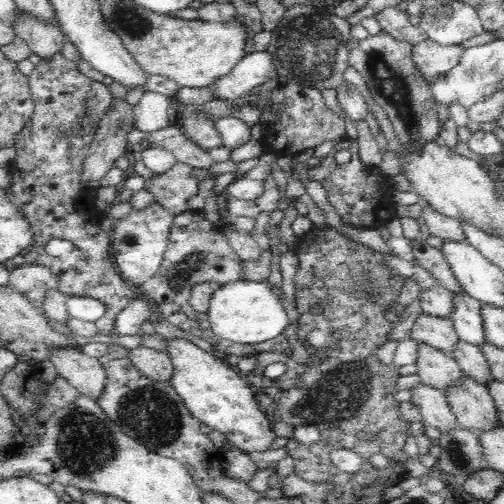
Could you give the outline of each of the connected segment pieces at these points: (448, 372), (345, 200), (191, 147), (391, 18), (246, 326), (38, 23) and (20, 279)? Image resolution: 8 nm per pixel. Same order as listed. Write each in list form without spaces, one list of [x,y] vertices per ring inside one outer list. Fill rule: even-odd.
[[[422,341],[417,344],[415,364],[417,374],[424,384],[434,385],[442,390],[462,376],[453,353],[444,352]]]
[[[352,138],[334,144],[331,151],[320,160],[318,166],[308,170],[308,179],[318,182],[326,190],[327,198],[343,222],[354,227],[381,227],[396,218],[396,205],[392,201],[392,189],[387,177],[380,174],[375,165],[364,165],[359,157],[358,141]],[[339,150],[348,150],[351,158],[346,164],[339,165],[334,155]]]
[[[169,124],[150,133],[146,140],[147,147],[160,147],[169,150],[180,163],[184,163],[192,169],[209,168],[215,162],[209,151],[194,144],[180,129],[180,126]]]
[[[388,6],[375,14],[375,18],[381,24],[381,30],[386,31],[396,39],[404,39],[416,44],[427,36],[419,25],[414,25],[408,20],[408,14],[396,9],[396,6]]]
[[[230,281],[214,292],[208,311],[209,330],[220,338],[240,344],[258,344],[276,338],[289,326],[284,305],[272,292],[267,281]]]
[[[20,8],[15,12],[12,25],[15,36],[22,37],[28,43],[30,52],[42,59],[60,51],[65,42],[66,36],[58,24],[40,19]]]
[[[23,264],[10,271],[9,285],[28,301],[41,305],[45,292],[49,288],[57,289],[57,280],[53,272],[45,267]]]

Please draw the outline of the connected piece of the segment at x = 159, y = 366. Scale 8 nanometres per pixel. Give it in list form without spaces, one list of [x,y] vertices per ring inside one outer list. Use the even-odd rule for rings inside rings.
[[[140,345],[136,348],[131,348],[127,355],[130,362],[144,376],[151,378],[156,383],[166,383],[173,373],[173,366],[169,362],[168,355],[158,350]]]

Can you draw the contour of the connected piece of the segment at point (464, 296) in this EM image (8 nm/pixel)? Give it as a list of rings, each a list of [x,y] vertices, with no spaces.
[[[462,290],[452,293],[452,303],[449,320],[459,338],[478,346],[486,341],[479,300]]]

